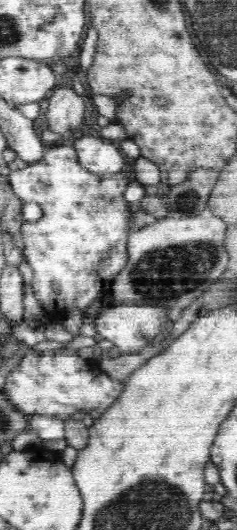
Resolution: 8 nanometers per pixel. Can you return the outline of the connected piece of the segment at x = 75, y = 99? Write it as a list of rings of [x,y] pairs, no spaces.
[[[56,86],[48,96],[49,106],[45,113],[48,129],[58,133],[62,138],[72,135],[84,119],[86,105],[82,96],[68,86]]]

